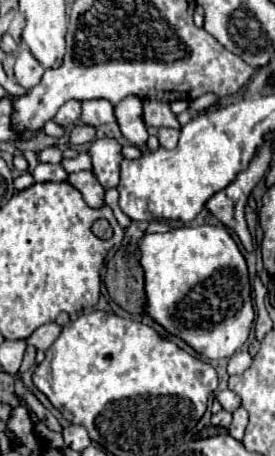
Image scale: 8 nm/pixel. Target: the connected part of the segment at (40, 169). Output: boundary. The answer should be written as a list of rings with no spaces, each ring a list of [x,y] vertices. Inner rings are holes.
[[[37,163],[37,167],[31,171],[35,181],[65,181],[67,173],[61,163]]]

